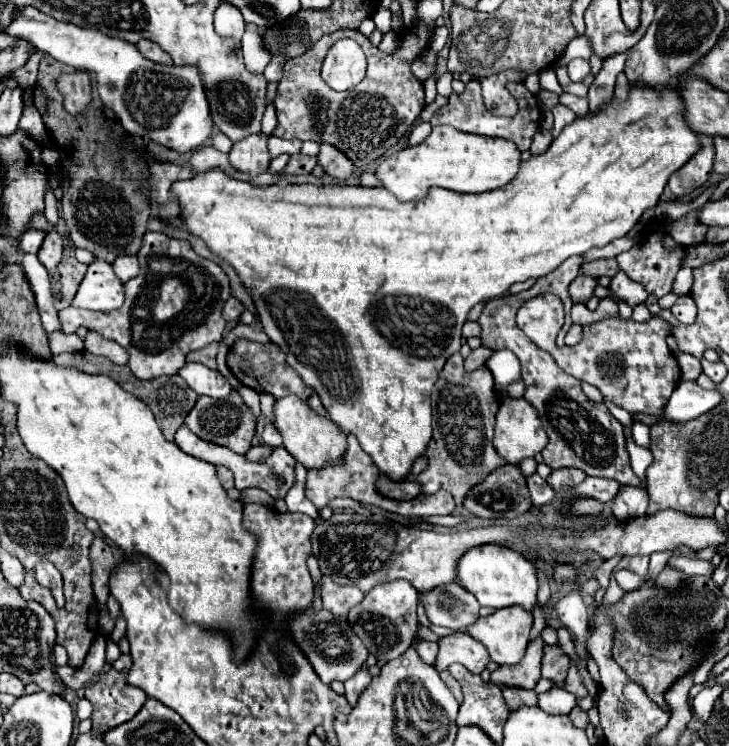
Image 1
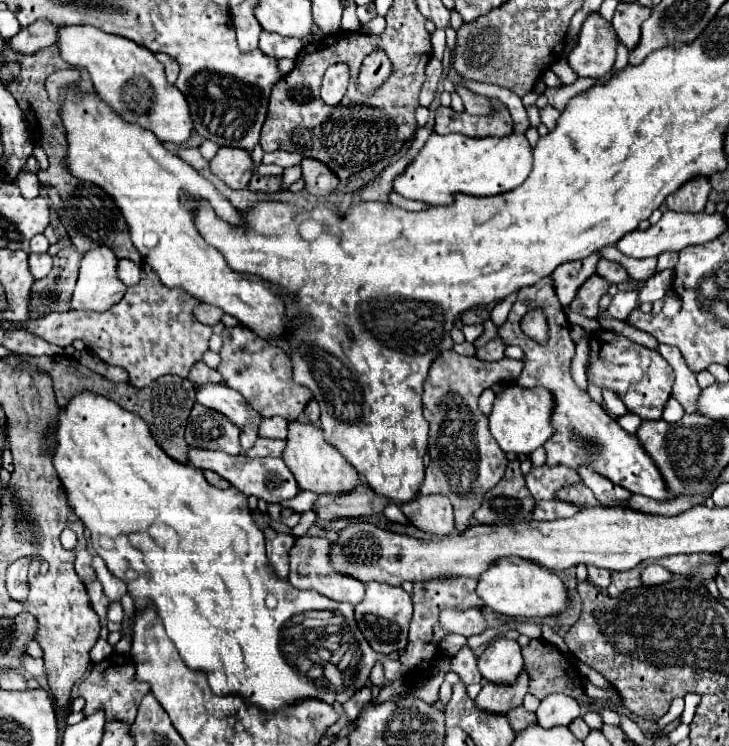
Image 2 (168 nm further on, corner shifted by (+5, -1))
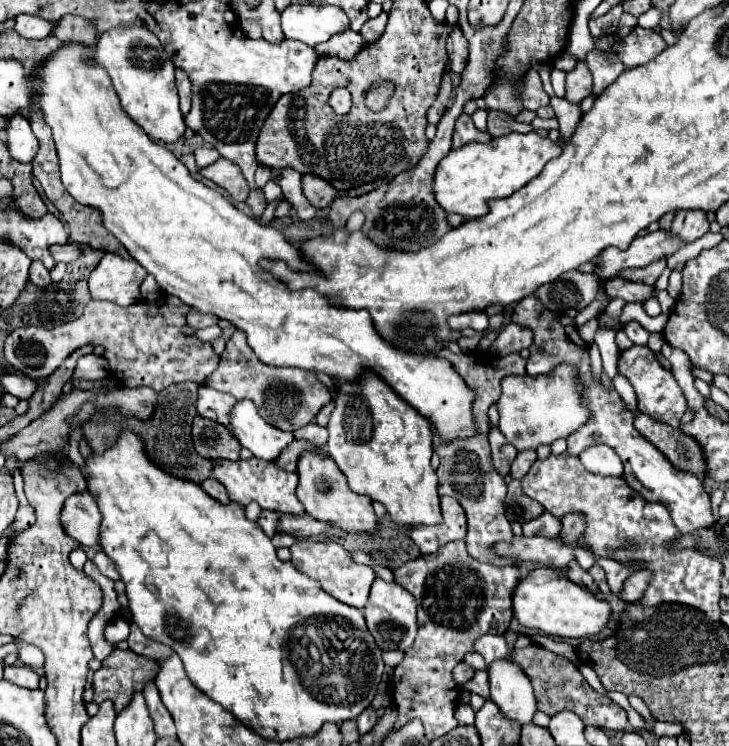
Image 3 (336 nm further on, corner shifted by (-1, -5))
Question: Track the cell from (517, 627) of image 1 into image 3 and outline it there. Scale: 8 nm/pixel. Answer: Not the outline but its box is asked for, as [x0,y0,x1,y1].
[488,658,536,726]

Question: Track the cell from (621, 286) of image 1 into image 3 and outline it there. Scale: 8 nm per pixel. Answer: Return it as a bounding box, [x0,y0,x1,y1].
[624,322,650,346]

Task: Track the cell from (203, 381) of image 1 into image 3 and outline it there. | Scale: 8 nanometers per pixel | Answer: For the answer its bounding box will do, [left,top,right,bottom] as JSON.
[232,400,294,462]

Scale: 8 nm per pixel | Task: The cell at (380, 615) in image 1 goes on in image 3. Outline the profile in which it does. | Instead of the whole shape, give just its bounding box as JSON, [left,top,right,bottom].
[364,578,416,650]

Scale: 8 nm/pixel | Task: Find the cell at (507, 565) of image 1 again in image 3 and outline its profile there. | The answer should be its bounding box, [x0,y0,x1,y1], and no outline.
[514,568,612,638]

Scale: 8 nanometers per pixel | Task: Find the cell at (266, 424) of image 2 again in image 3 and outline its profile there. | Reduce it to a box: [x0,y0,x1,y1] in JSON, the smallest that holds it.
[294,422,328,446]

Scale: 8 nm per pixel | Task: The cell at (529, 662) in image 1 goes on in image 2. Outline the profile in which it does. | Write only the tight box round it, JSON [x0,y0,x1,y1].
[476,668,528,714]

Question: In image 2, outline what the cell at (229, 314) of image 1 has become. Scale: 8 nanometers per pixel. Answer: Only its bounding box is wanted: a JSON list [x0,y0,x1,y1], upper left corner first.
[194,304,224,326]

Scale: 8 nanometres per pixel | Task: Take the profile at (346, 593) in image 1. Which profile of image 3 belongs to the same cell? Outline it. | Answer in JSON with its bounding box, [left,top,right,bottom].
[290,540,374,608]

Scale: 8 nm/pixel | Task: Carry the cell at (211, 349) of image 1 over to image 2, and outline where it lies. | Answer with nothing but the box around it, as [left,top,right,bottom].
[188,360,222,384]

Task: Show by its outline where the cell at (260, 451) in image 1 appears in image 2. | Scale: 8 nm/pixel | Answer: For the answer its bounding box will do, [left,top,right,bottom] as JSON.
[244,438,286,458]

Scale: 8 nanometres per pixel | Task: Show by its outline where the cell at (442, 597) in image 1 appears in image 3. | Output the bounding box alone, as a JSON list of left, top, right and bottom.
[476,634,510,670]

